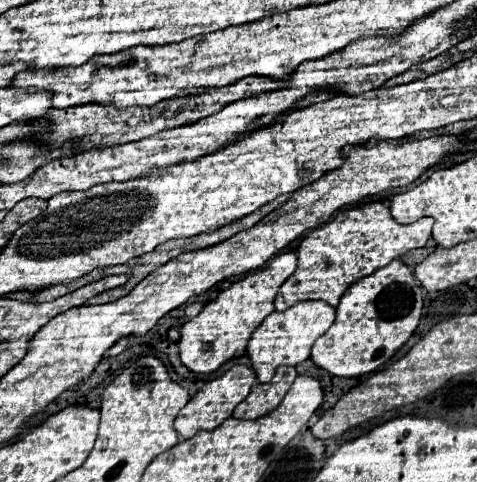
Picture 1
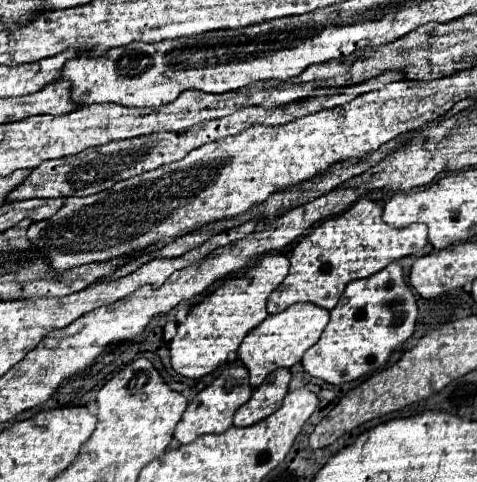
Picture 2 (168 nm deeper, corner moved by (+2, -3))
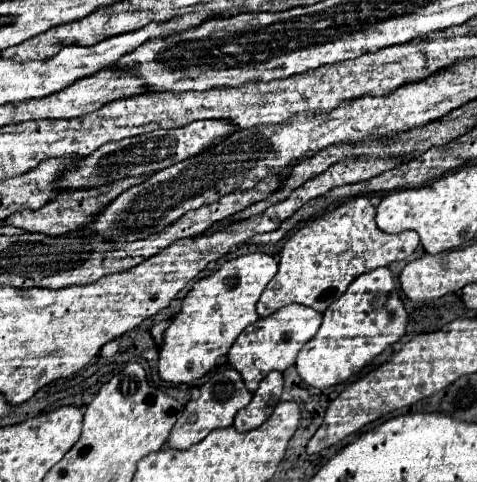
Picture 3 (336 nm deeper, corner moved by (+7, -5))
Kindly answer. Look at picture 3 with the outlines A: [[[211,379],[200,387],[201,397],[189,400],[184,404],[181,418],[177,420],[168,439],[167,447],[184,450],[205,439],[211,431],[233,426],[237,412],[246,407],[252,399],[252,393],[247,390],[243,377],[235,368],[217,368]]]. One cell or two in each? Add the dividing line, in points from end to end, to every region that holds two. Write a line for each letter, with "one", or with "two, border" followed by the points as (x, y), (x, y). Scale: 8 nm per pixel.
A: one

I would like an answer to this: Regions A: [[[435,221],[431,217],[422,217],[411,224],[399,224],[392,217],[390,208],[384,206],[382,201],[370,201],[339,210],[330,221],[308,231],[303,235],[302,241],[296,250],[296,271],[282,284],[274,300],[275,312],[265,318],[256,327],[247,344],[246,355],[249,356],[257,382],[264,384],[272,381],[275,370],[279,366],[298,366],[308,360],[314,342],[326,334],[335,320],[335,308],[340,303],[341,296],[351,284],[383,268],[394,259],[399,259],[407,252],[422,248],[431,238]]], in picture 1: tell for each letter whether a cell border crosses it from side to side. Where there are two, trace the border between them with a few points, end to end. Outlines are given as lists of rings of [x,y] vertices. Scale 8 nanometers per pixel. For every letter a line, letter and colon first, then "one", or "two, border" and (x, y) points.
A: two, border (334, 309), (323, 300), (312, 299), (294, 303), (281, 311), (275, 311)

